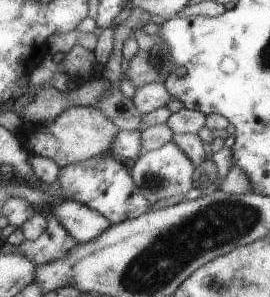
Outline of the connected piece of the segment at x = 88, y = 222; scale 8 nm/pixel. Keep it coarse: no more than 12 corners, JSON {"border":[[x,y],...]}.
{"border":[[74,198],[54,207],[60,223],[84,244],[112,226],[102,212]]}

